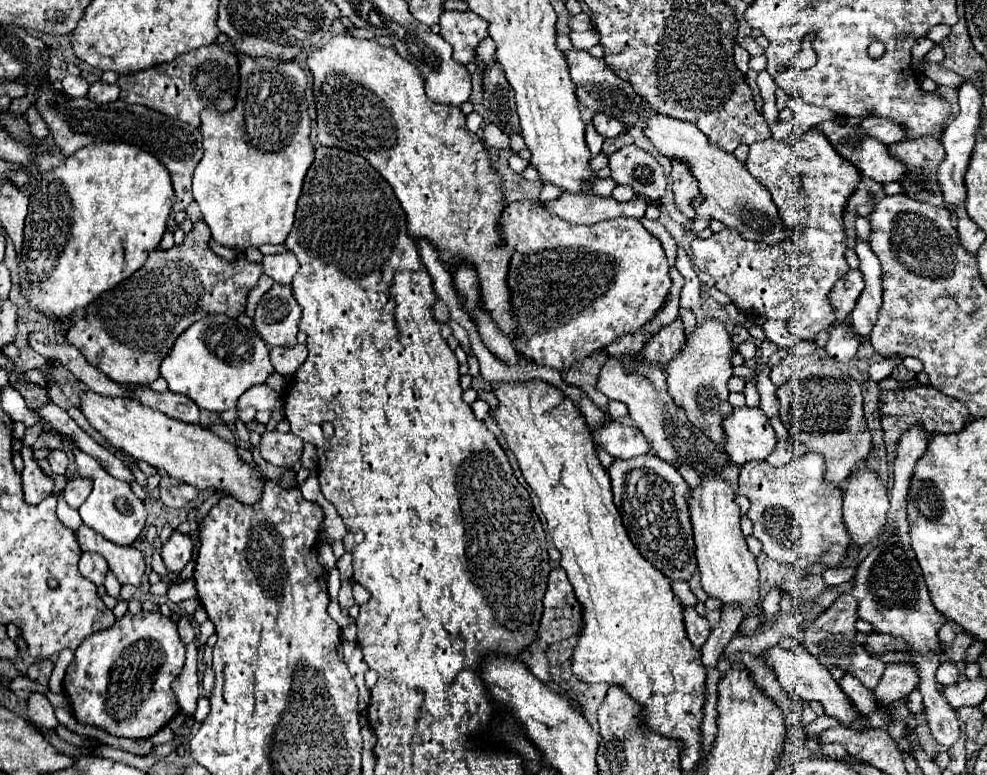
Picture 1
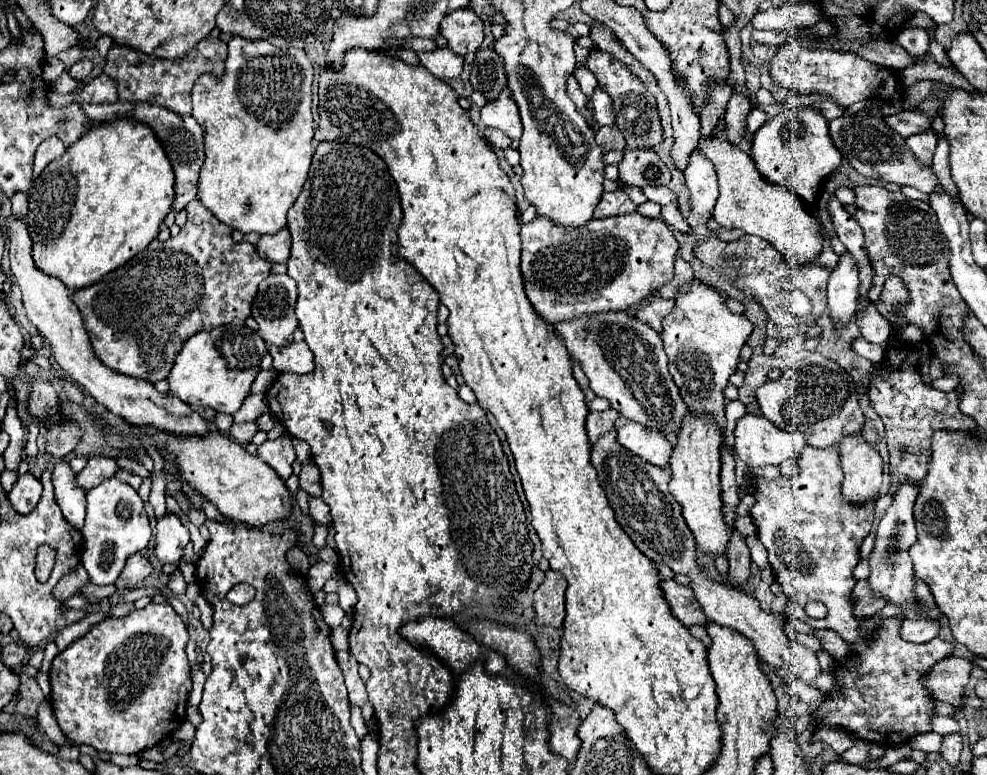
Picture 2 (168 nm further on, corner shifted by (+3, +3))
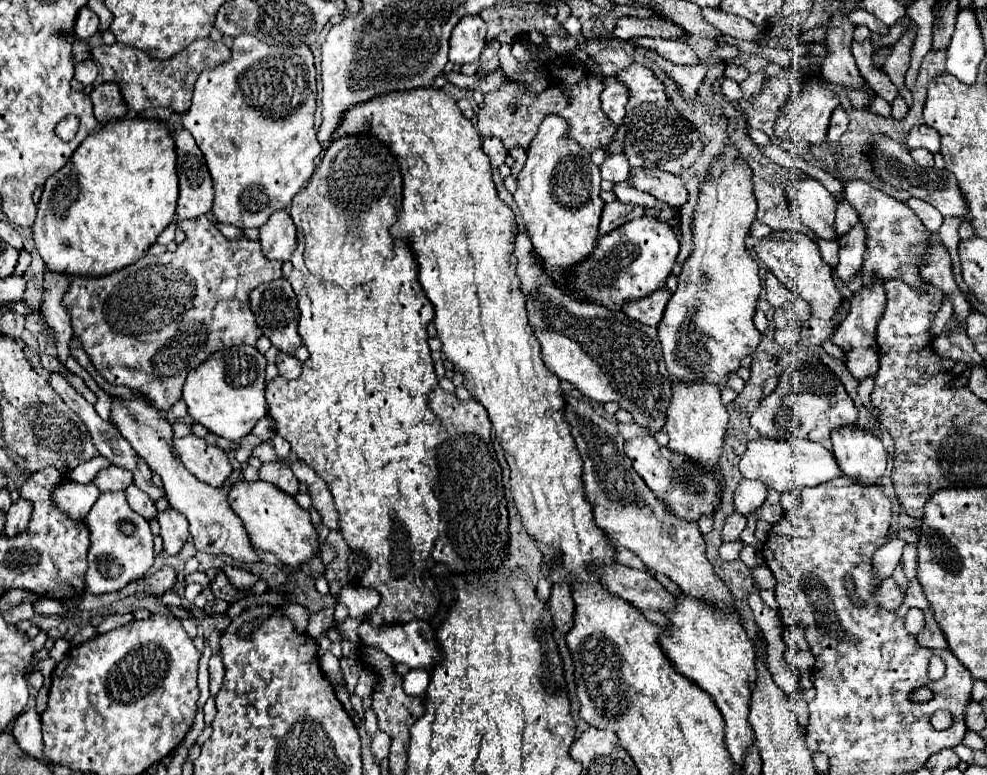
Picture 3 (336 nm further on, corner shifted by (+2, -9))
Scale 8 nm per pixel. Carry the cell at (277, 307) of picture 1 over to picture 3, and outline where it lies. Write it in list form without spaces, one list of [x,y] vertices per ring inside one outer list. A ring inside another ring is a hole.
[[[277,279],[277,281],[263,283],[257,289],[253,289],[251,291],[251,311],[255,313],[257,325],[261,325],[261,331],[271,341],[271,345],[283,353],[293,355],[293,351],[301,345],[301,337],[297,333],[297,323],[299,323],[297,297],[295,297],[289,281]]]

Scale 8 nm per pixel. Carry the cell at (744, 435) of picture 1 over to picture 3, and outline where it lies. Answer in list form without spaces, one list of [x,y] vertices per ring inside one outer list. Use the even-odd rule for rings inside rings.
[[[765,437],[753,439],[745,449],[743,459],[739,461],[739,469],[743,477],[759,479],[767,487],[777,489],[779,493],[785,493],[791,489],[803,489],[807,485],[819,485],[841,475],[839,467],[835,465],[835,457],[825,447],[813,441],[797,439],[797,437],[791,437],[787,441],[773,441]]]

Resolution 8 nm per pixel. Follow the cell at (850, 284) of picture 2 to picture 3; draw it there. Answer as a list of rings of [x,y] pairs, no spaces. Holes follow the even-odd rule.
[[[855,225],[851,231],[847,231],[839,241],[839,265],[835,267],[835,275],[849,283],[861,269],[863,253],[865,253],[865,229],[863,225]]]

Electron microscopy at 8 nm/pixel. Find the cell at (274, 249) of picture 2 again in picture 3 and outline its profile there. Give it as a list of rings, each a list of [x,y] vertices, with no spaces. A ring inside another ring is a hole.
[[[275,211],[269,221],[261,227],[261,249],[267,259],[289,261],[297,249],[295,223],[287,211]]]

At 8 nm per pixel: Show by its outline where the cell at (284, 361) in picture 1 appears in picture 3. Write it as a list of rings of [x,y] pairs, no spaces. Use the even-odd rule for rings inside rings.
[[[279,353],[275,365],[277,365],[277,369],[279,369],[279,375],[285,377],[285,379],[299,379],[299,375],[301,375],[301,371],[303,371],[303,363],[301,363],[295,355]]]

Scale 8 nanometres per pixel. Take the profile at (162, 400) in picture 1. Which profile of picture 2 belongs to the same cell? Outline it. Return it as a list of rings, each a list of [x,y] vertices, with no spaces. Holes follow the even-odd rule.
[[[8,217],[8,239],[10,239],[10,267],[14,275],[14,283],[22,289],[22,301],[32,325],[40,331],[40,335],[50,343],[52,355],[56,363],[78,383],[82,385],[98,403],[102,403],[108,411],[122,417],[128,423],[154,427],[158,431],[178,435],[178,437],[204,437],[208,435],[208,423],[200,417],[192,407],[184,401],[176,399],[172,393],[162,395],[154,389],[152,383],[144,379],[134,379],[128,375],[120,375],[100,363],[100,359],[92,351],[90,335],[84,331],[82,315],[76,305],[68,297],[66,285],[42,273],[32,259],[32,239],[26,231],[26,223],[22,219]]]

